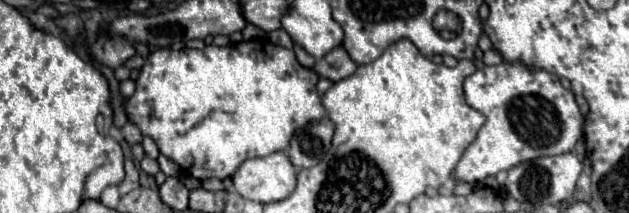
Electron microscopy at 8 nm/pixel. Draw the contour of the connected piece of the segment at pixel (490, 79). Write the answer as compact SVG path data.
M502 62L498 66L484 66L464 80L464 96L468 106L486 116L486 122L478 130L476 140L464 150L460 162L456 164L452 174L456 182L480 182L502 170L510 170L526 160L572 152L578 138L582 136L584 116L578 110L574 94L560 84L560 78L556 74L550 74L542 68L534 70L520 62Z

